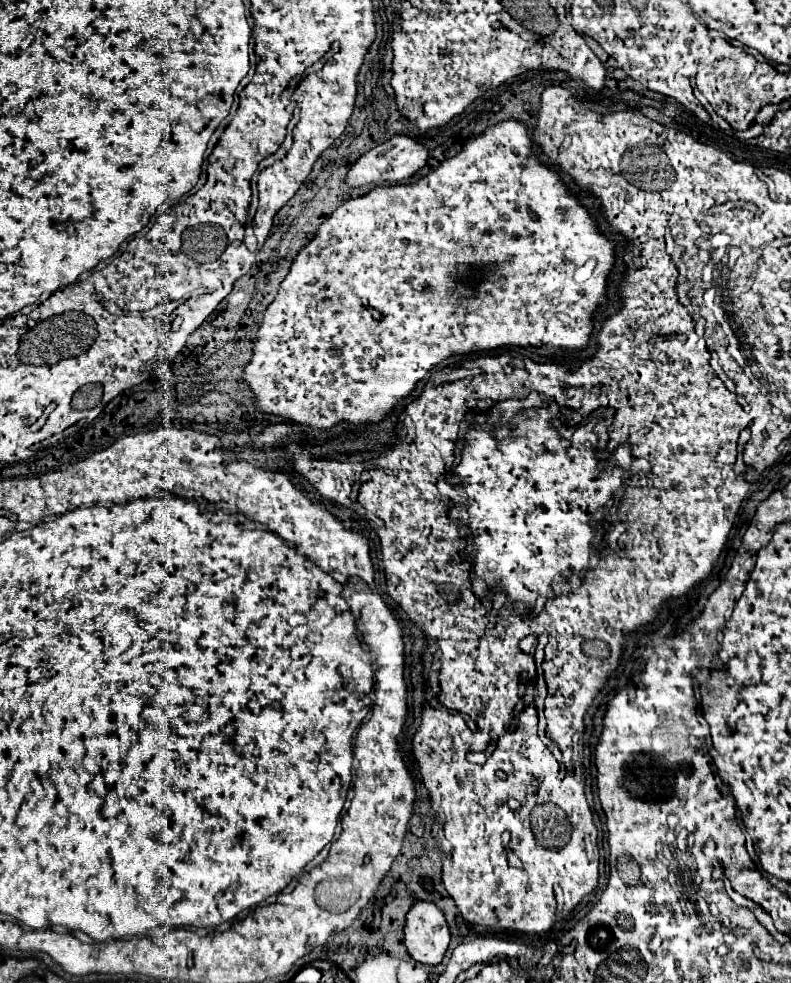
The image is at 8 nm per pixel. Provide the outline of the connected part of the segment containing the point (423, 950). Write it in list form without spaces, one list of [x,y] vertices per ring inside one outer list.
[[[417,901],[407,913],[403,933],[405,947],[415,961],[425,965],[437,965],[443,961],[451,935],[445,915],[435,903]]]

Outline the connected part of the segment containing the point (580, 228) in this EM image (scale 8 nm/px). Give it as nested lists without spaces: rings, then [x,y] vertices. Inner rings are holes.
[[[511,119],[511,121],[503,121],[503,123],[499,123],[499,125],[493,125],[493,127],[485,129],[481,135],[477,135],[473,141],[469,141],[469,143],[463,147],[463,151],[461,151],[459,155],[455,155],[455,157],[451,157],[451,159],[445,159],[435,171],[427,173],[423,179],[413,181],[413,183],[407,183],[407,185],[381,185],[381,187],[373,187],[367,195],[349,199],[347,203],[343,203],[341,207],[337,207],[337,211],[319,227],[319,231],[317,231],[317,235],[313,237],[313,241],[311,241],[309,245],[305,245],[305,247],[299,251],[299,255],[295,257],[295,261],[293,261],[293,265],[291,265],[289,275],[283,279],[283,283],[281,283],[281,287],[279,287],[279,293],[277,293],[275,301],[267,307],[265,319],[263,319],[259,331],[257,331],[257,343],[255,343],[255,349],[253,349],[251,363],[245,367],[245,381],[249,383],[251,391],[255,393],[257,409],[263,411],[263,413],[275,413],[275,415],[281,415],[281,417],[291,419],[291,421],[295,421],[295,423],[311,425],[311,427],[317,427],[317,429],[331,429],[337,421],[349,421],[349,423],[353,423],[353,425],[361,425],[361,423],[369,423],[369,421],[375,423],[375,421],[381,421],[389,411],[393,411],[395,403],[401,401],[401,399],[405,399],[405,397],[415,389],[415,383],[425,377],[427,369],[437,367],[443,359],[447,359],[447,357],[451,357],[451,355],[461,355],[461,353],[469,353],[469,351],[491,351],[491,349],[497,349],[497,347],[511,347],[511,345],[519,345],[519,347],[529,347],[529,345],[541,347],[541,345],[547,345],[547,347],[555,347],[555,349],[583,349],[583,347],[589,343],[589,335],[591,335],[591,313],[597,309],[599,303],[605,301],[605,279],[607,279],[611,267],[613,267],[613,241],[605,239],[605,237],[597,231],[595,221],[589,217],[587,209],[581,207],[581,205],[577,203],[577,199],[569,193],[569,189],[563,185],[561,177],[559,177],[555,171],[547,169],[545,165],[541,165],[541,163],[535,159],[535,151],[533,151],[533,147],[531,147],[531,139],[529,139],[527,127],[525,127],[523,123],[519,123],[519,121],[513,121],[513,119]],[[481,263],[485,263],[485,265],[497,265],[497,267],[489,269],[489,273],[487,273],[487,277],[485,277],[485,283],[481,283],[481,285],[477,285],[475,289],[469,289],[469,291],[467,291],[469,285],[467,285],[467,283],[463,285],[463,283],[459,281],[459,277],[465,275],[461,269],[463,269],[463,267],[469,267],[469,265],[481,265]]]

